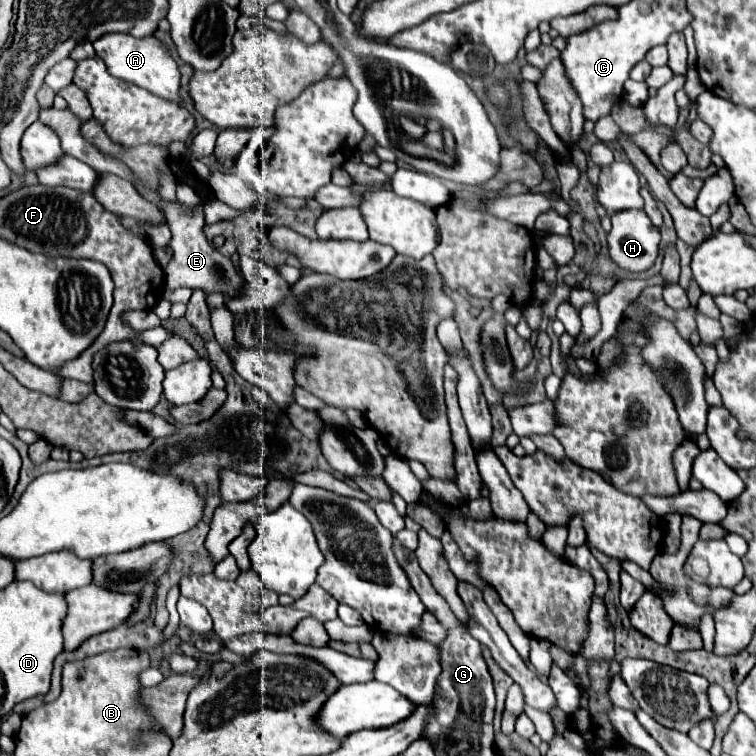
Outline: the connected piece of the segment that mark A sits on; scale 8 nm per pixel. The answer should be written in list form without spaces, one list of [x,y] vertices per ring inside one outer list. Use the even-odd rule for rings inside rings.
[[[113,33],[113,35],[103,35],[99,41],[93,41],[93,47],[95,47],[95,53],[107,63],[107,69],[111,75],[121,77],[123,81],[135,83],[161,99],[181,105],[181,95],[179,95],[181,73],[175,61],[171,59],[167,47],[155,35],[149,35],[145,39],[133,39],[133,35]]]

